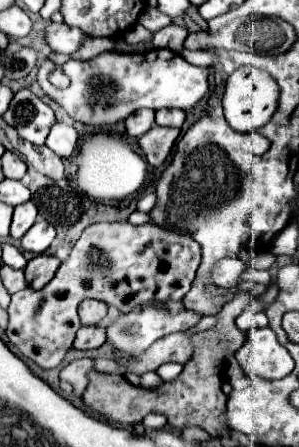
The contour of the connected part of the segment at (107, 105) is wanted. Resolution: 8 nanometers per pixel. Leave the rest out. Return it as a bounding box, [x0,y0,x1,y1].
[37,48,209,126]

